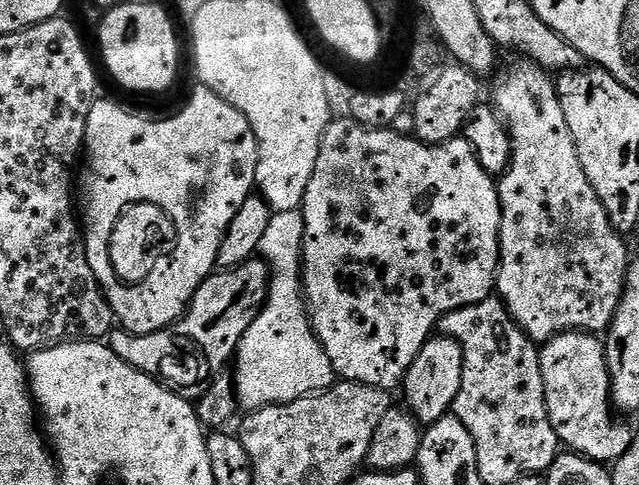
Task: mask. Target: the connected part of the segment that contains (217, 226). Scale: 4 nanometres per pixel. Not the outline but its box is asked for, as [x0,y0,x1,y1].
[78,86,258,336]

